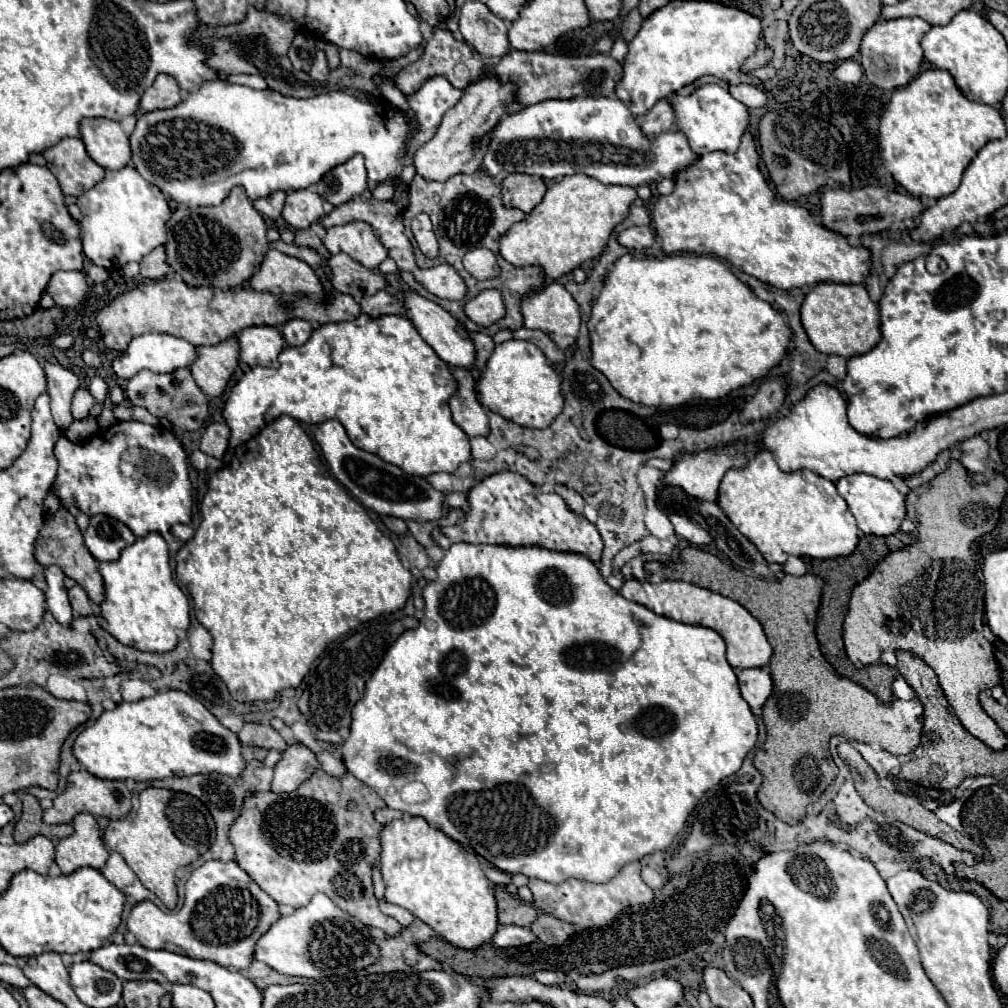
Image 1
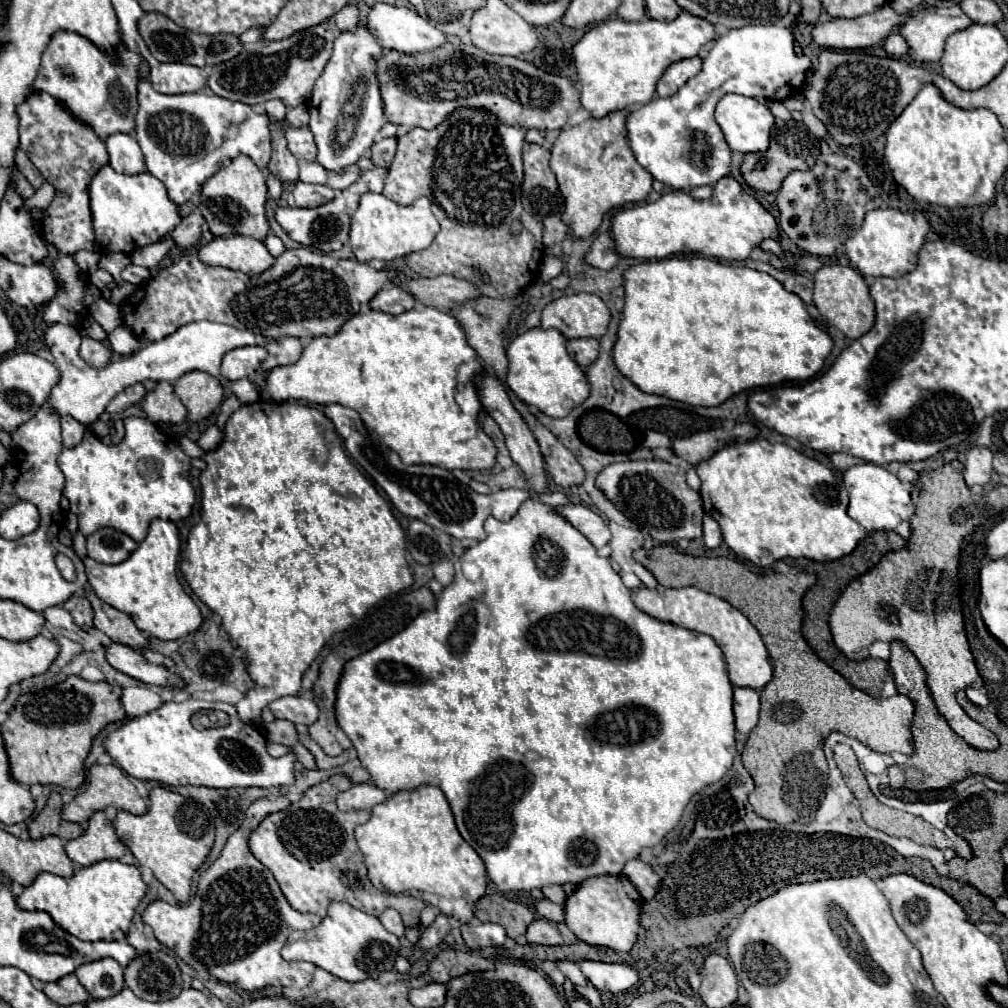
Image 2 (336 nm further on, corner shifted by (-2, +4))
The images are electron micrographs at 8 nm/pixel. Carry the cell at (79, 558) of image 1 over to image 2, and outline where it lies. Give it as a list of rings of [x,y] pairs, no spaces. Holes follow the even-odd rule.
[[[87,588],[85,596],[93,606],[97,630],[111,636],[113,642],[119,642],[125,646],[141,646],[141,648],[147,646],[147,638],[143,638],[143,632],[137,630],[137,626],[125,612],[119,612],[109,604],[105,604],[103,600],[99,600],[99,596],[95,596],[91,588]]]

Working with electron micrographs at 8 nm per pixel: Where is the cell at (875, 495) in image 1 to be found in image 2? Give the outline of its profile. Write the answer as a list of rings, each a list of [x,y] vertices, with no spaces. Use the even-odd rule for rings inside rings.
[[[859,464],[843,474],[843,484],[849,492],[849,516],[867,530],[895,530],[903,520],[909,520],[915,512],[909,492],[897,476],[889,474],[879,464]]]

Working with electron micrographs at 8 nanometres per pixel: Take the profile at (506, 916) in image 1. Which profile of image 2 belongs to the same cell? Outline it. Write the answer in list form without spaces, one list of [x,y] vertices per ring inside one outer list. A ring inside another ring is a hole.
[[[487,894],[477,902],[475,908],[475,916],[481,922],[495,922],[501,924],[507,930],[507,936],[513,940],[519,940],[521,936],[525,936],[527,926],[535,920],[535,914],[513,900],[507,900],[503,894]]]

